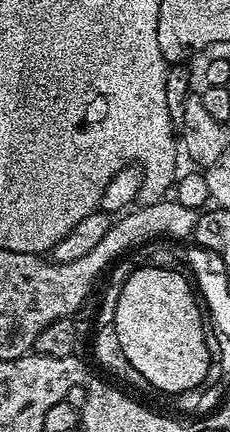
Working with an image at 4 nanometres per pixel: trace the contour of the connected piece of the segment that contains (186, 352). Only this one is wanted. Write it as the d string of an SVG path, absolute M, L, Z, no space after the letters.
M145 266L129 273L122 284L120 298L116 302L114 329L120 337L124 358L144 374L147 385L162 392L190 392L194 387L205 385L206 375L212 363L210 348L206 345L206 332L202 329L204 312L191 281L173 272L170 266Z

